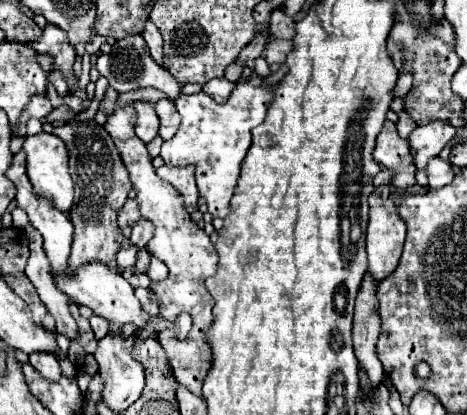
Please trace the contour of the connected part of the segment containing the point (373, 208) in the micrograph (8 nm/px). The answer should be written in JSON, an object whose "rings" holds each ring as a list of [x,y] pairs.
{"rings":[[[370,196],[370,222],[366,230],[368,272],[376,282],[384,280],[398,266],[406,238],[406,224],[398,214],[394,200]]]}

